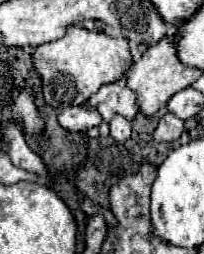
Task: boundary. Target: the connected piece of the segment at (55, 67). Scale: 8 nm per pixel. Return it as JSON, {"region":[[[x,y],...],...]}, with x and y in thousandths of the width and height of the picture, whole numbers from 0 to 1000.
{"region":[[[397,102],[328,110],[319,142],[162,197],[162,268],[201,307],[201,362],[240,417],[328,425],[426,402],[505,331],[574,323],[652,252],[613,150],[436,126]]]}

